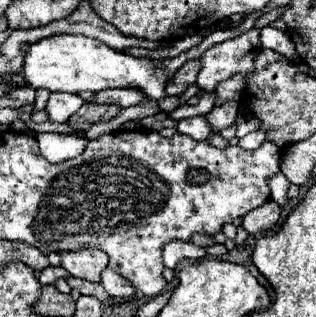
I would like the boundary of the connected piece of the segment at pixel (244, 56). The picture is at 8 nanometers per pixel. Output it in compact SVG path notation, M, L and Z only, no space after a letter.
M252 28L222 44L216 44L202 54L202 70L196 84L200 84L200 88L208 92L218 82L224 82L236 74L248 78L254 74L254 58L260 52L262 46L258 28Z

